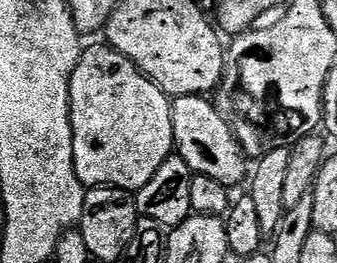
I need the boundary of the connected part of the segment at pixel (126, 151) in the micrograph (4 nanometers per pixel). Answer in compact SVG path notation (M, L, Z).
M100 43L84 48L71 76L71 126L73 127L73 165L84 187L110 187L138 191L157 175L157 167L175 149L172 98L150 81L143 72L116 49Z

